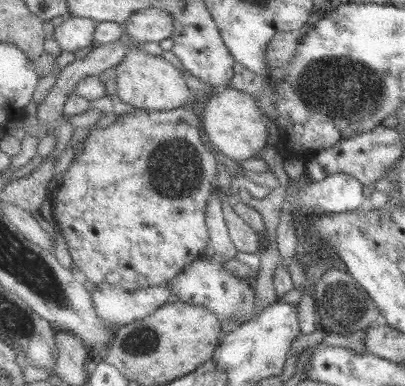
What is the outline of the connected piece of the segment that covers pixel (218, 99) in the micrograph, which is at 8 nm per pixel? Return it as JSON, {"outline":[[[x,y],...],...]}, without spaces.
{"outline":[[[233,87],[211,92],[202,113],[202,127],[210,143],[222,154],[234,161],[258,157],[259,151],[267,145],[267,127],[264,114],[255,105],[253,95]]]}

